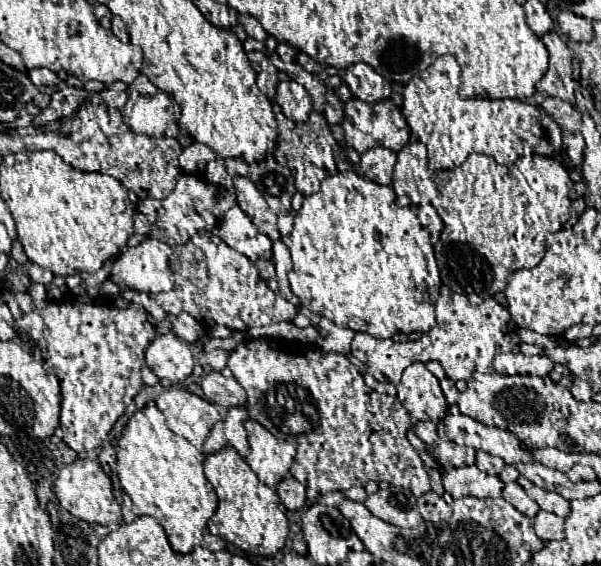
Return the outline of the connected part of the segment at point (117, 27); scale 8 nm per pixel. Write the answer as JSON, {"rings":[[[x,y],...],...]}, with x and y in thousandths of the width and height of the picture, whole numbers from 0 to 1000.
{"rings":[[[186,28],[186,46],[183,46],[183,57],[186,57],[196,71],[203,71],[203,74],[210,74],[210,71],[213,71],[210,46],[206,46],[206,39],[203,39],[196,28]]]}

